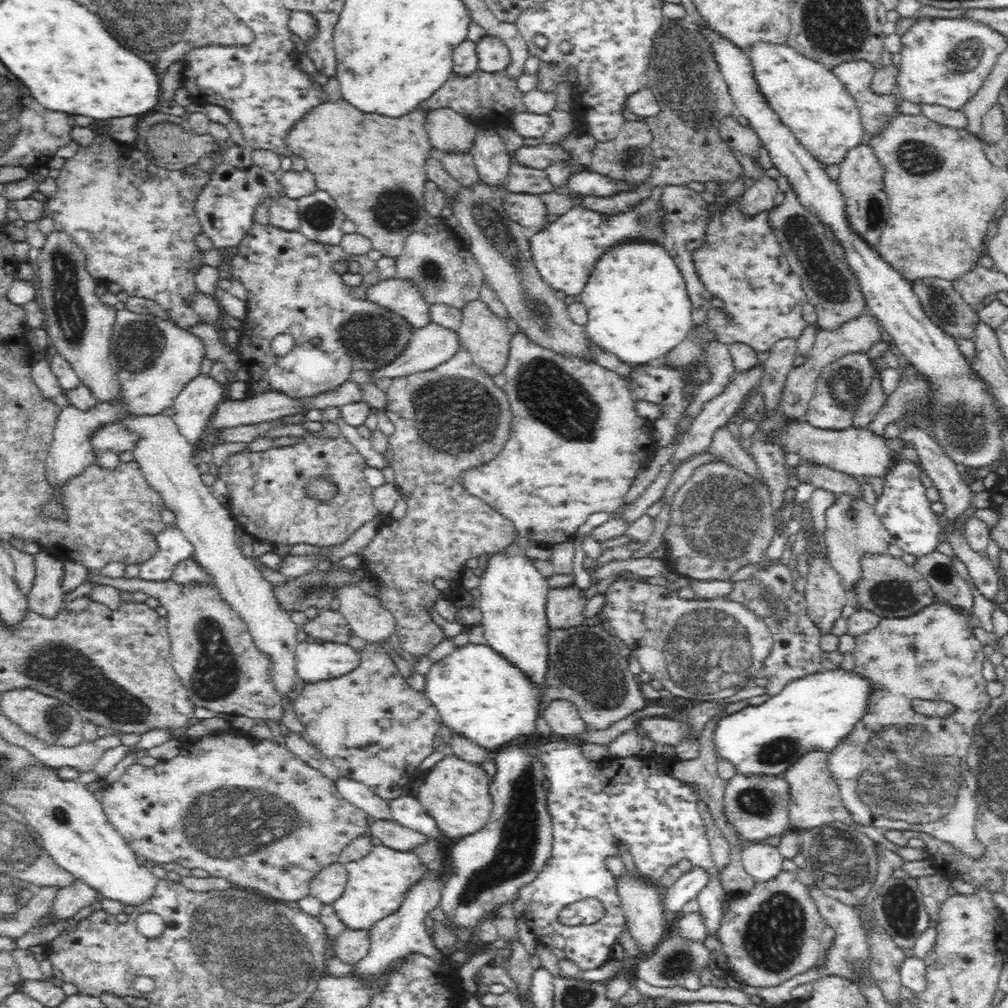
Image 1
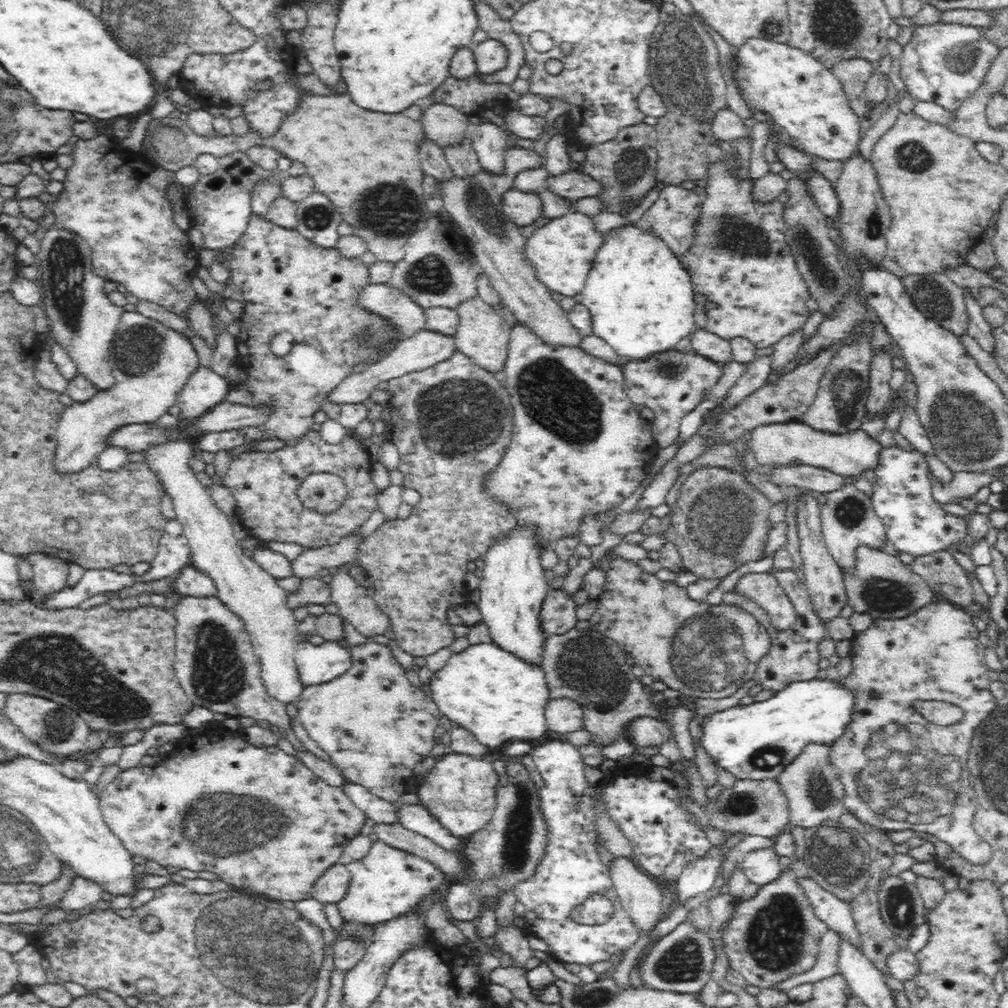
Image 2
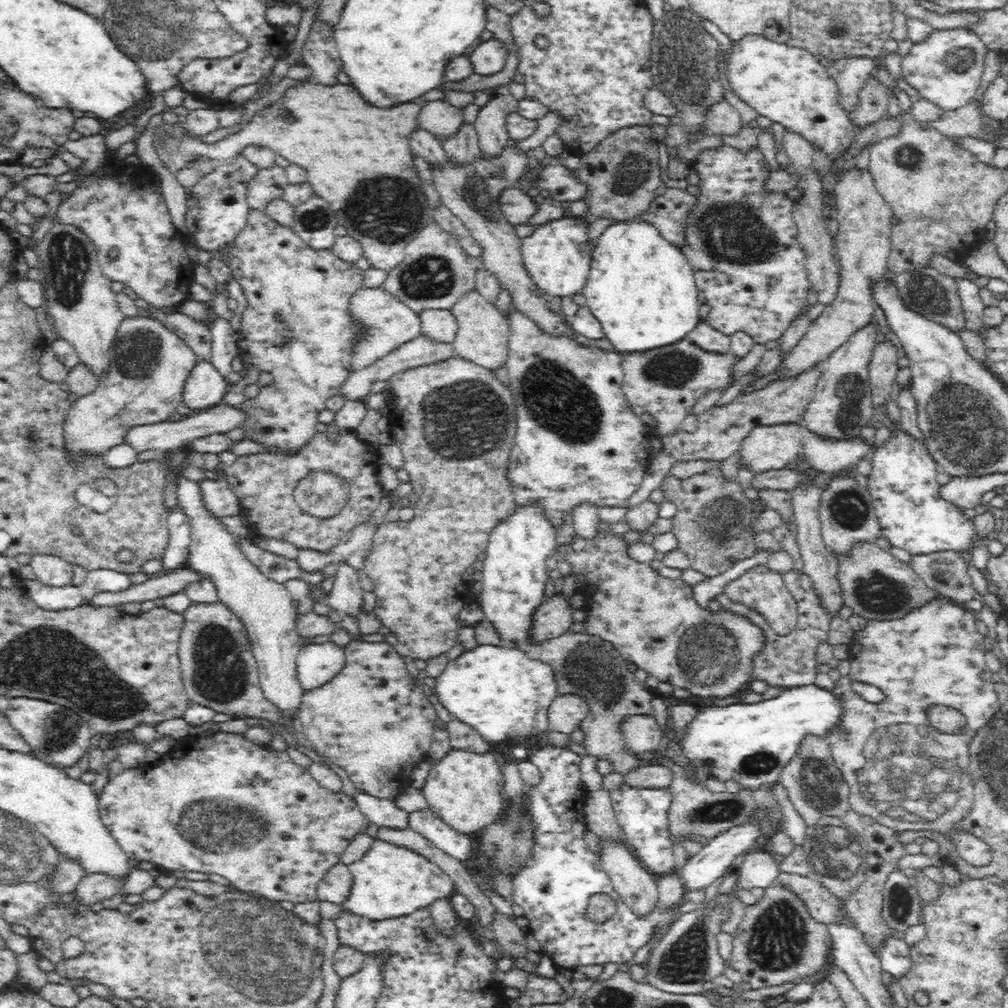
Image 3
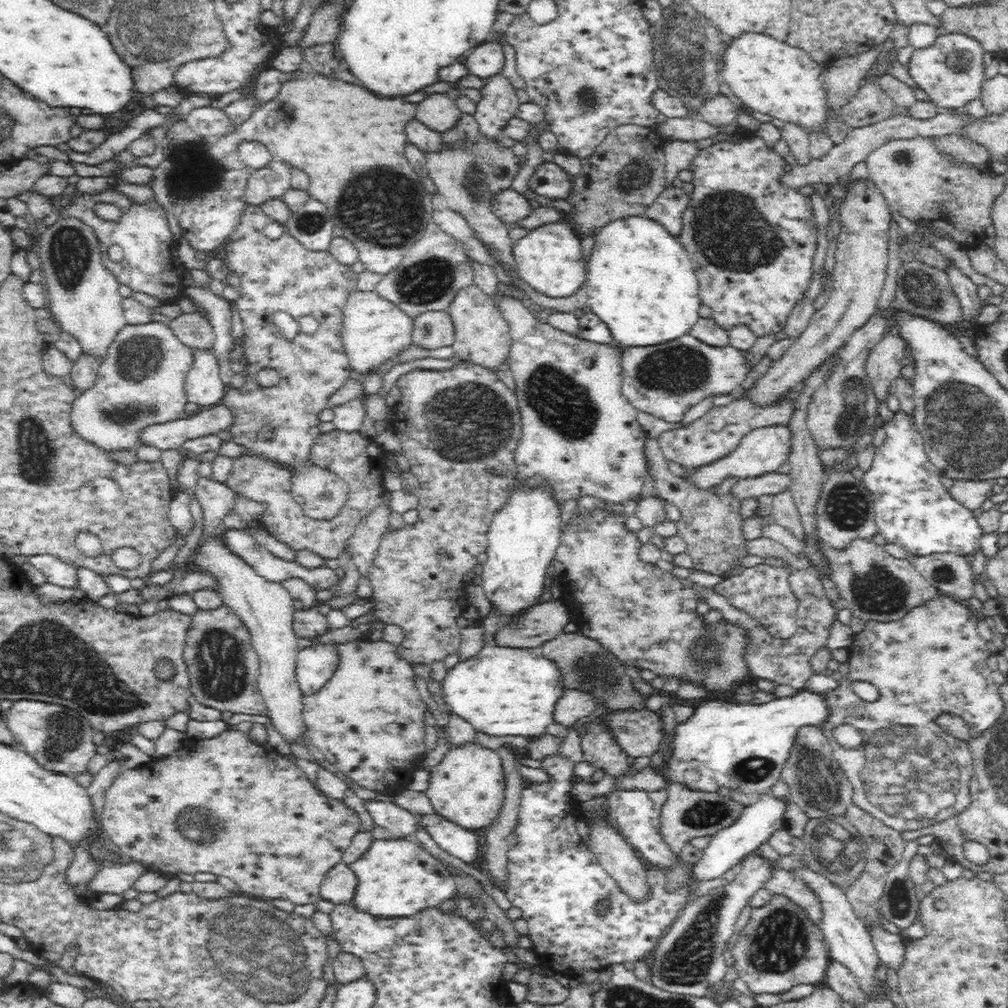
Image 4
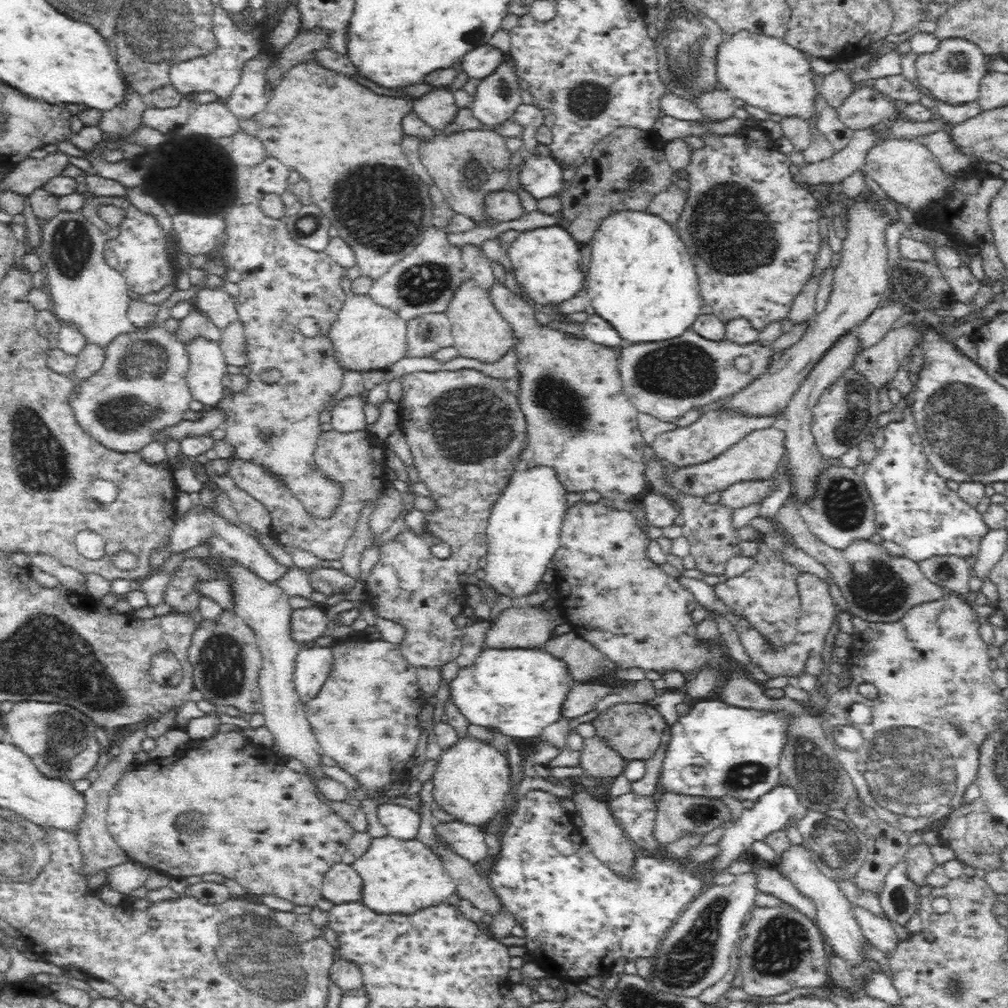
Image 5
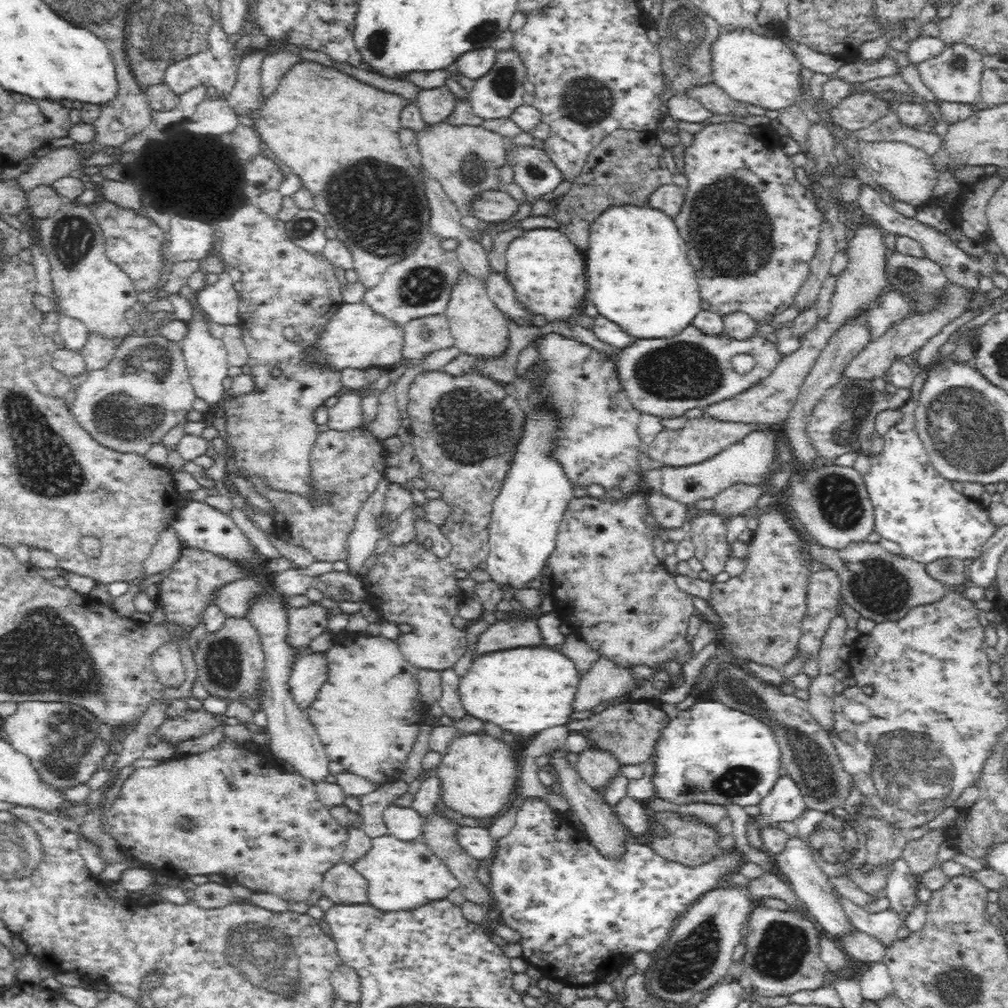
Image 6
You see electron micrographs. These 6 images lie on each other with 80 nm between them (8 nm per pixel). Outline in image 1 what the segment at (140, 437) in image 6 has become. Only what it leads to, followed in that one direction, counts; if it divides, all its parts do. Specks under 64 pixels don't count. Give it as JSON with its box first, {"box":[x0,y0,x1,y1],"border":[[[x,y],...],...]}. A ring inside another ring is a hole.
{"box":[46,310,205,487],"border":[[[120,310],[116,316],[112,338],[112,357],[115,363],[113,369],[119,380],[118,392],[109,399],[95,400],[95,403],[87,409],[69,404],[60,411],[48,452],[49,457],[46,460],[48,481],[59,487],[59,484],[66,479],[79,475],[86,467],[96,463],[97,454],[92,438],[104,426],[120,423],[120,420],[124,420],[128,416],[156,416],[162,414],[166,408],[172,407],[184,385],[200,373],[200,364],[205,353],[202,342],[184,328],[178,327],[174,322],[166,322],[158,316],[149,317],[143,313]]]}

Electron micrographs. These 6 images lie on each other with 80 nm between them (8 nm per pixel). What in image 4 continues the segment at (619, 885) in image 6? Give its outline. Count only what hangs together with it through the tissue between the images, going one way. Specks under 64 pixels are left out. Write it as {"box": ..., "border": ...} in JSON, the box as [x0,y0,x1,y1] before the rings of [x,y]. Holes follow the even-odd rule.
{"box":[492,753,697,978],"border":[[[556,753],[540,760],[540,766],[550,775],[550,780],[526,787],[520,795],[517,823],[511,830],[511,845],[507,850],[505,877],[492,879],[492,883],[504,893],[514,908],[522,910],[521,918],[526,920],[527,936],[530,937],[530,944],[533,944],[530,949],[541,959],[540,966],[552,970],[553,974],[562,974],[568,978],[582,975],[586,970],[599,971],[610,964],[648,960],[669,926],[693,899],[693,891],[697,884],[691,878],[682,882],[682,886],[676,890],[668,888],[668,869],[677,862],[677,856],[661,839],[659,833],[660,809],[666,801],[667,790],[614,790],[610,796],[610,818],[624,838],[635,844],[638,856],[644,861],[647,894],[642,899],[634,899],[622,891],[618,881],[602,868],[594,853],[578,834],[578,820],[572,814],[578,802],[570,794],[575,784],[572,781],[575,777],[575,763]]]}

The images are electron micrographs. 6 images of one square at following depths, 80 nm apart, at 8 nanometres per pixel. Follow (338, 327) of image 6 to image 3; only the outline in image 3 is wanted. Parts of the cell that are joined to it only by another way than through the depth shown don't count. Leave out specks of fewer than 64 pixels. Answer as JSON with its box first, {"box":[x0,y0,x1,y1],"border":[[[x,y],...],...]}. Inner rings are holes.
{"box":[348,288,420,371],"border":[[[360,288],[350,297],[348,313],[355,326],[355,339],[351,342],[350,363],[354,371],[372,366],[376,360],[390,355],[402,344],[419,336],[420,319],[397,298],[393,298],[381,288]]]}

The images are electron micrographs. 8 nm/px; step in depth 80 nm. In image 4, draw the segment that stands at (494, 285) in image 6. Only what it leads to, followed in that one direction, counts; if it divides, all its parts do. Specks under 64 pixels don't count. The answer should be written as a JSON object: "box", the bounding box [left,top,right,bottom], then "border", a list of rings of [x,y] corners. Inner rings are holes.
{"box":[494,292,649,504],"border":[[[494,292],[494,299],[495,307],[498,308],[498,311],[502,313],[503,319],[509,324],[510,334],[512,335],[512,346],[507,361],[515,380],[515,395],[517,396],[520,418],[522,419],[522,440],[518,440],[518,452],[514,454],[517,478],[524,480],[526,484],[538,484],[540,480],[548,479],[550,485],[554,487],[555,497],[561,504],[566,500],[576,500],[576,498],[584,496],[593,496],[600,499],[604,504],[608,502],[625,504],[628,501],[636,500],[649,476],[645,457],[647,436],[637,421],[639,410],[634,408],[634,405],[630,403],[622,392],[621,348],[619,346],[593,343],[556,329],[549,323],[539,322],[536,314],[530,310],[531,307],[522,302],[520,298],[499,296]]]}

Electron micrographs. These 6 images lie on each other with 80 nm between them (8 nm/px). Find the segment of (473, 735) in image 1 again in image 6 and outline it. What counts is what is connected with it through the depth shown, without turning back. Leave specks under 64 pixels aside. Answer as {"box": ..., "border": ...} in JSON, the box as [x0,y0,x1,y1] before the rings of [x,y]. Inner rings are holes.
{"box":[458,645,581,736],"border":[[[541,645],[536,647],[521,647],[521,648],[512,648],[511,650],[499,651],[494,653],[488,653],[484,656],[481,656],[480,659],[474,660],[472,662],[468,672],[464,676],[460,677],[460,684],[458,684],[458,691],[460,691],[460,697],[462,697],[462,705],[466,709],[466,713],[476,717],[477,719],[490,720],[494,722],[502,729],[520,736],[532,736],[533,734],[538,734],[542,730],[547,728],[554,728],[554,726],[564,726],[572,714],[576,711],[574,704],[577,702],[578,686],[580,686],[581,672],[578,671],[577,664],[574,663],[570,657],[565,656],[564,653],[558,652],[554,648],[542,648]]]}

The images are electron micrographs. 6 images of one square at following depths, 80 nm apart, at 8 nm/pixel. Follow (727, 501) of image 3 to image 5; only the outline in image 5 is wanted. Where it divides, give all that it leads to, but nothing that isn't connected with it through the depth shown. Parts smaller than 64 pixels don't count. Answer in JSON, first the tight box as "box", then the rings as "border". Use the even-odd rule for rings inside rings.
{"box":[642,445,742,576],"border":[[[646,445],[643,449],[642,460],[645,464],[645,478],[650,482],[654,492],[670,498],[680,508],[684,520],[684,524],[681,526],[682,537],[686,538],[690,544],[690,555],[694,557],[696,562],[694,569],[703,574],[710,574],[710,576],[719,576],[724,573],[726,562],[739,555],[738,542],[742,542],[738,538],[738,529],[733,525],[735,511],[724,508],[719,503],[707,504],[703,498],[676,495],[674,490],[663,484],[661,478],[663,477],[664,466],[660,465],[660,460],[653,455],[650,445]]]}

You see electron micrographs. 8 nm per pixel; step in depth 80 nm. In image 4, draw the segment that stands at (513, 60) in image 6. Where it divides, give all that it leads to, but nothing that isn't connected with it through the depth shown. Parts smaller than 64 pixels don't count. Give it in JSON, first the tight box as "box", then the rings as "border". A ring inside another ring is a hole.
{"box":[474,72,520,140],"border":[[[502,72],[486,79],[486,84],[480,88],[482,100],[476,102],[474,118],[478,121],[482,135],[499,140],[501,130],[508,120],[515,116],[520,100],[516,96],[516,88],[508,82]]]}

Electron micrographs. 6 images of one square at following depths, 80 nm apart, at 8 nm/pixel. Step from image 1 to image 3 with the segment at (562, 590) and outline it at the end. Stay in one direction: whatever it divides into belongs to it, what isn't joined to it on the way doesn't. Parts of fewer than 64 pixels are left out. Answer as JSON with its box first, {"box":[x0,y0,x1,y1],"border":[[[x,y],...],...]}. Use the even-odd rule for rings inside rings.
{"box":[528,593,574,644],"border":[[[560,593],[546,597],[531,614],[531,625],[528,629],[530,643],[542,644],[568,632],[574,622],[571,617],[573,610],[568,598]]]}

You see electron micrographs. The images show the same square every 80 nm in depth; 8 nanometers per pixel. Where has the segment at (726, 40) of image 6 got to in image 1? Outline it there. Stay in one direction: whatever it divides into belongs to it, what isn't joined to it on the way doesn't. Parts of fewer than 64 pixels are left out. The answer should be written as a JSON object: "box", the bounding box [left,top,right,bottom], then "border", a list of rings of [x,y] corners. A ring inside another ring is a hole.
{"box":[745,42,863,165],"border":[[[754,42],[745,50],[758,92],[798,142],[820,164],[839,165],[861,144],[863,127],[856,102],[837,76],[824,65],[786,43]]]}

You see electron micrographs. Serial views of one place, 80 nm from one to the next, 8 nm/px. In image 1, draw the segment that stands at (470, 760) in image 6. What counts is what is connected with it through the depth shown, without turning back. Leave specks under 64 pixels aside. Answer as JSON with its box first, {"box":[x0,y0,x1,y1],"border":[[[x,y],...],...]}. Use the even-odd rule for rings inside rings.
{"box":[417,753,493,840],"border":[[[452,753],[428,770],[424,783],[418,788],[417,799],[422,808],[437,820],[440,831],[457,840],[482,830],[488,824],[493,809],[492,778],[484,770],[482,762],[466,761]]]}

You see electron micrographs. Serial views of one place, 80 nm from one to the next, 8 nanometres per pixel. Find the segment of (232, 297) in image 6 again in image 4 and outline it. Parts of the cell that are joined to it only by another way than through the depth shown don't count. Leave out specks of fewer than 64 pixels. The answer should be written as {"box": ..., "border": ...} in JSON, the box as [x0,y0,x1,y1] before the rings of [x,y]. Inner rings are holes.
{"box":[184,286,234,387],"border":[[[185,286],[184,296],[192,300],[196,308],[202,314],[208,317],[214,333],[216,333],[216,340],[213,342],[212,351],[218,357],[218,364],[220,365],[220,379],[230,387],[232,371],[229,368],[229,362],[225,354],[229,351],[232,344],[230,329],[232,326],[232,318],[234,318],[234,305],[231,301],[226,300],[222,296],[218,296],[216,292],[211,289],[198,288],[196,286]]]}

